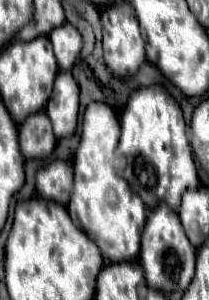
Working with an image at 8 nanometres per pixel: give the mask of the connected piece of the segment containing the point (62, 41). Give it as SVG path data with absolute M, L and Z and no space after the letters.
M62 24L60 28L52 30L48 34L52 46L54 46L54 56L58 60L60 72L66 72L74 66L80 50L82 50L82 36L72 24Z

